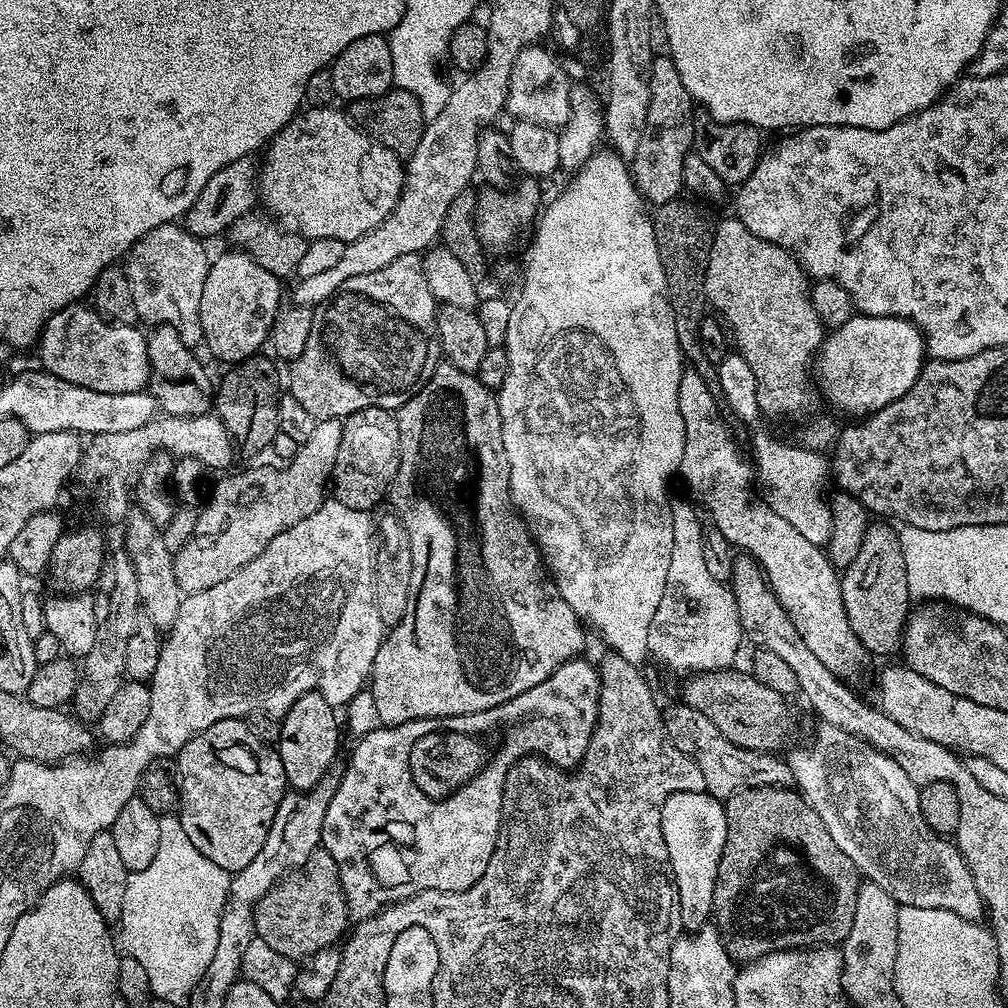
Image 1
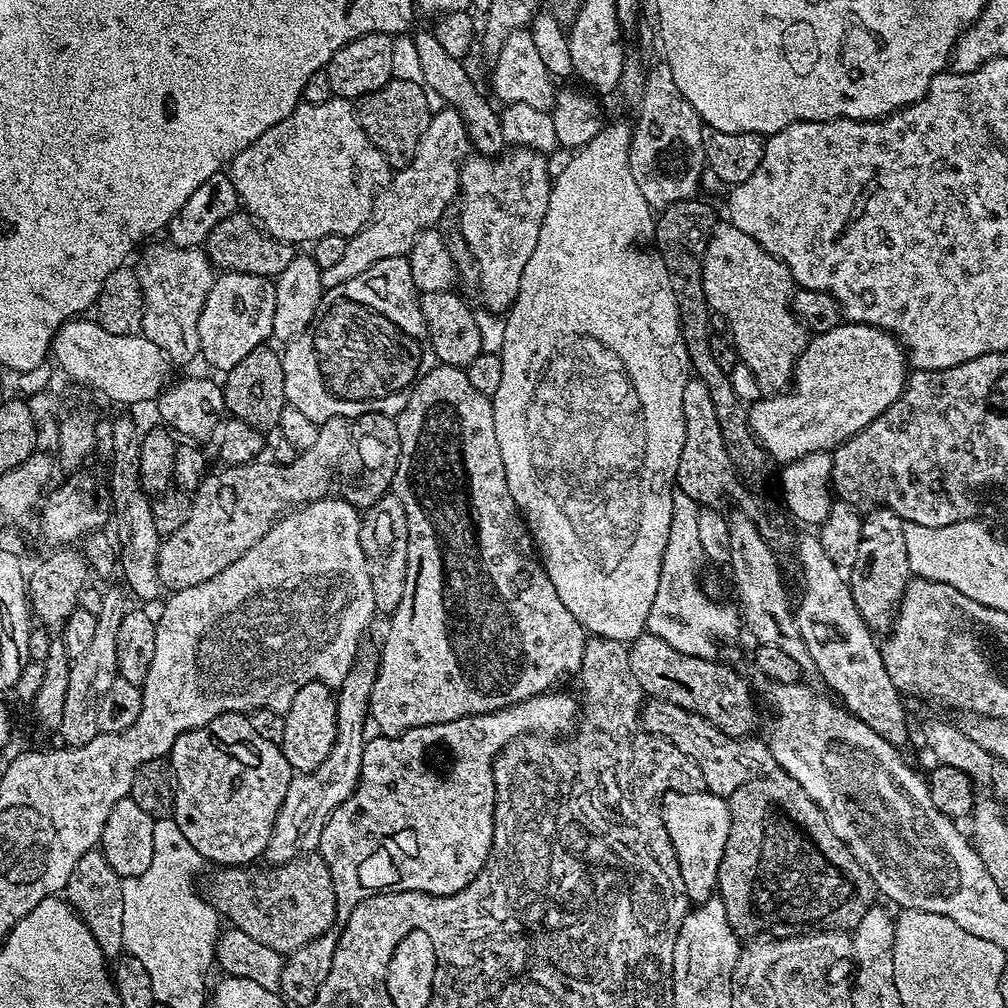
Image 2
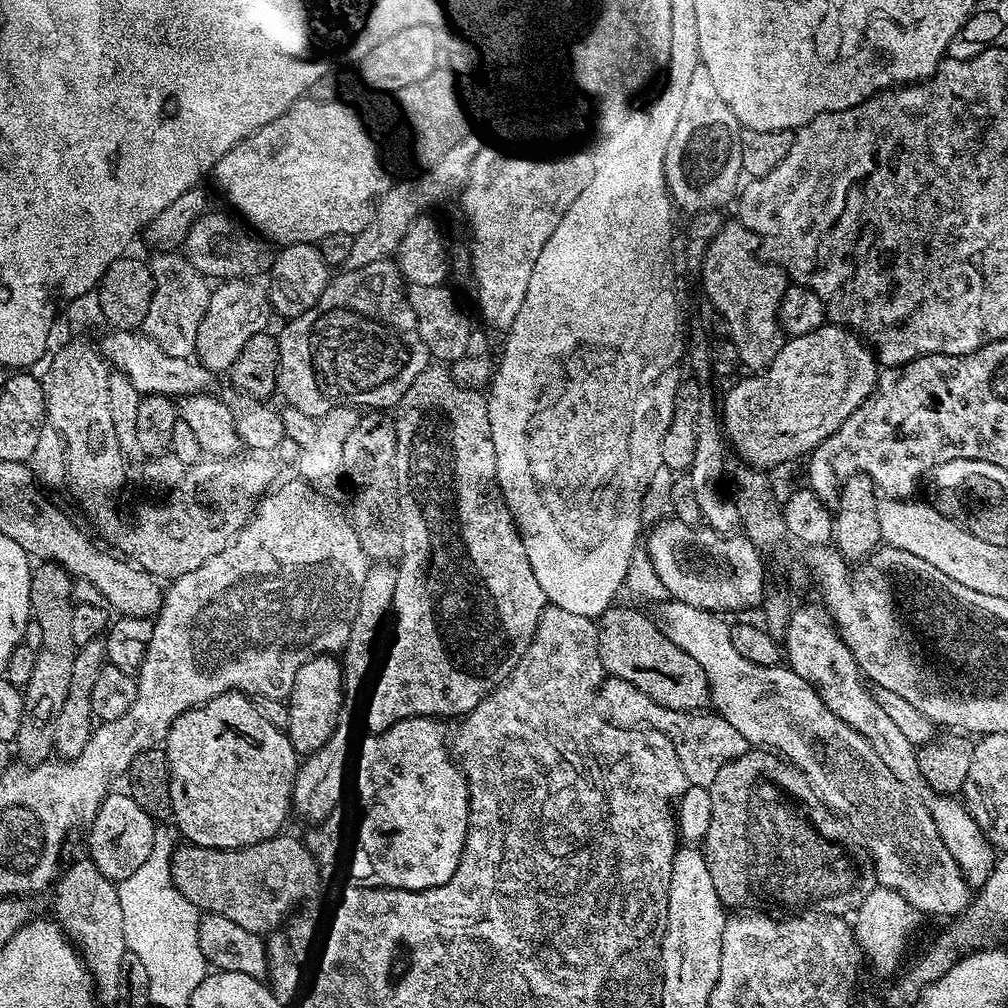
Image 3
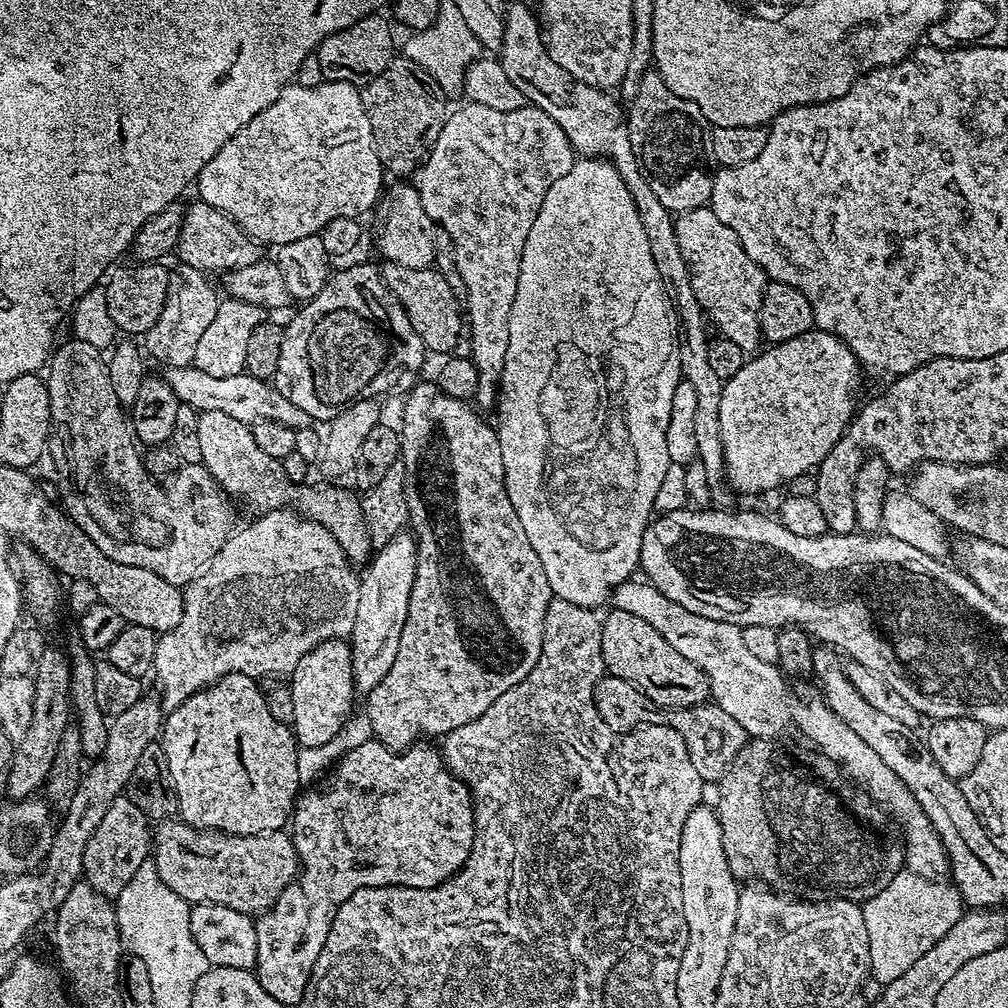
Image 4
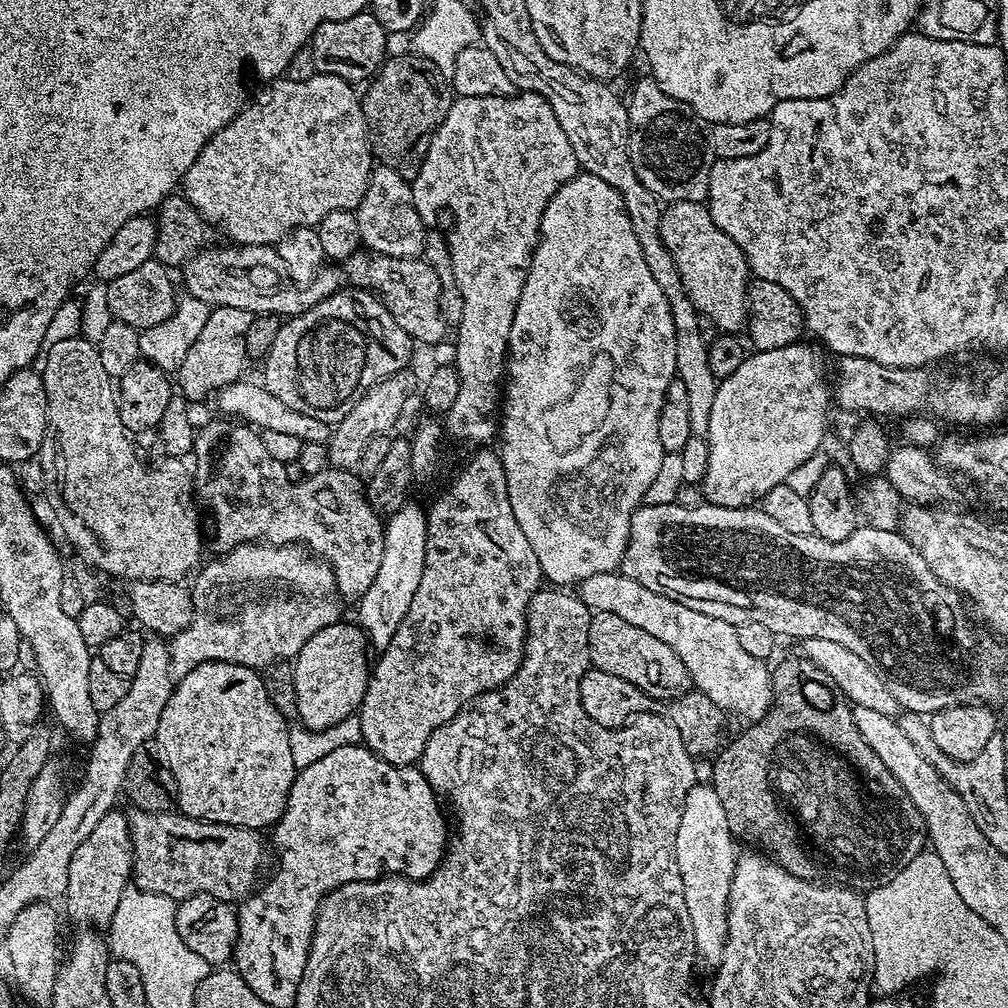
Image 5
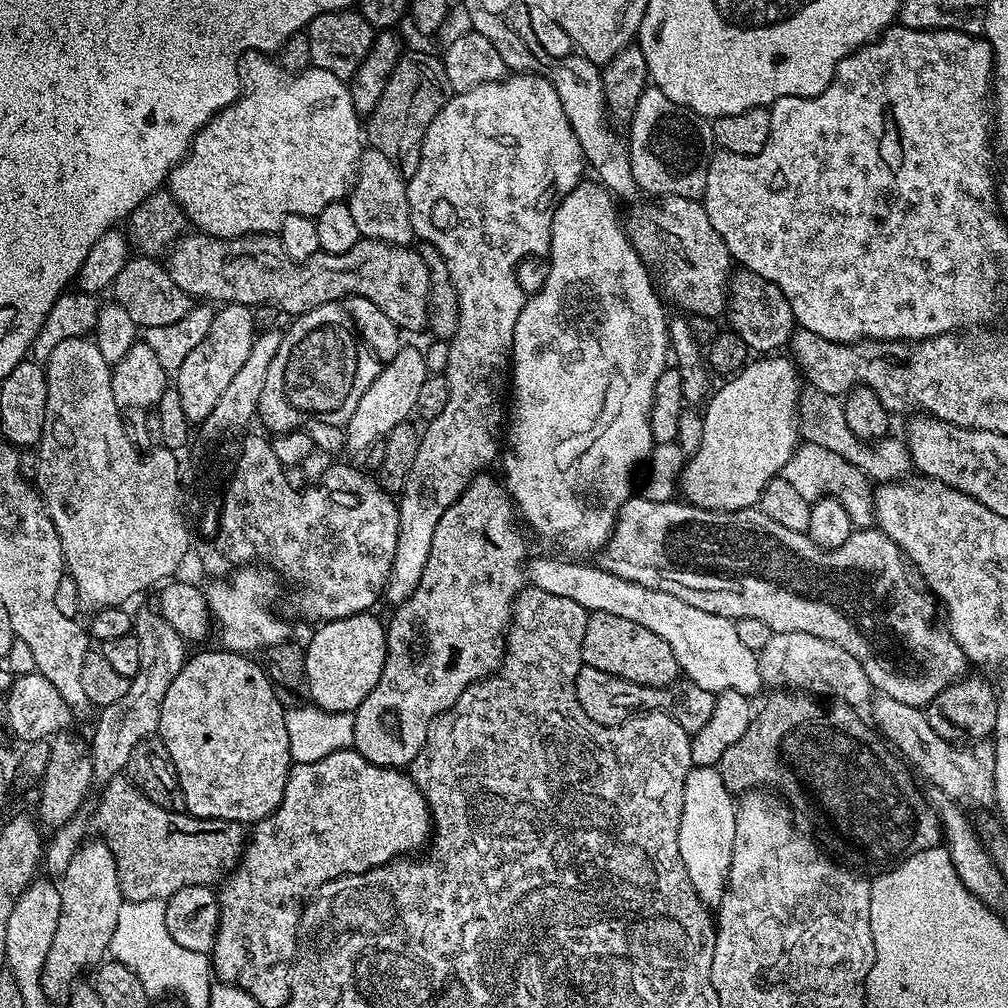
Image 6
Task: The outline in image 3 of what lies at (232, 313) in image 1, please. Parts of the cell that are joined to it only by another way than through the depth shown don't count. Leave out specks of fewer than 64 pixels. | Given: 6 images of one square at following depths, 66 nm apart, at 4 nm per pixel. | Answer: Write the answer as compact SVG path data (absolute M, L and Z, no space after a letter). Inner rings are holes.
M248 278L224 280L211 289L202 326L198 326L195 359L213 374L227 373L234 366L234 358L242 354L242 346L250 342L254 334L269 327L268 319L274 316L269 293L259 288L259 283Z

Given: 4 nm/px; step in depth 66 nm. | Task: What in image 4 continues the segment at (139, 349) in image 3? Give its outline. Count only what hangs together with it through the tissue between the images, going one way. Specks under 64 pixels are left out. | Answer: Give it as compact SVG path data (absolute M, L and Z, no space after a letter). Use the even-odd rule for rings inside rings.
M195 366L186 368L168 368L166 372L168 384L174 390L177 400L189 404L197 413L219 410L221 414L230 414L230 418L238 418L238 422L253 426L260 420L278 422L293 430L313 427L314 421L306 410L294 406L286 394L276 388L275 383L259 380L249 376L247 372L239 372L230 378L210 378L210 374L202 374Z

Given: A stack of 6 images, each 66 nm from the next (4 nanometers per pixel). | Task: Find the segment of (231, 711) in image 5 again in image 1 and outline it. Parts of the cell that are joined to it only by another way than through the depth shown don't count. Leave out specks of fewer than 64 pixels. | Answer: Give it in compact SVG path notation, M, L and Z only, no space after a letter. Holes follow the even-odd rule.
M233 718L222 722L214 722L214 726L202 730L197 736L192 736L190 742L175 757L175 762L180 773L180 807L178 815L182 822L182 830L186 830L190 842L194 842L194 846L198 846L198 850L202 854L206 854L206 858L210 858L210 862L214 862L214 866L222 866L222 870L226 870L229 874L235 874L246 866L250 866L250 861L258 855L258 850L262 850L262 845L266 843L266 834L270 834L270 822L274 822L274 814L278 810L278 806L288 788L288 779L284 773L279 751L273 745L264 744L258 738L254 738L254 734L250 734L248 725L243 719Z

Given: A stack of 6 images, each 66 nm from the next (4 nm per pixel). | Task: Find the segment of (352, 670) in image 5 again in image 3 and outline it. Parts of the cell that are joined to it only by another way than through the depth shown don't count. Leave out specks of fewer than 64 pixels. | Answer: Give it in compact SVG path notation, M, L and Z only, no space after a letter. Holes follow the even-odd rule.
M335 655L316 656L294 678L292 695L286 701L290 710L290 722L286 729L294 750L304 758L318 751L334 734L344 707L344 670Z

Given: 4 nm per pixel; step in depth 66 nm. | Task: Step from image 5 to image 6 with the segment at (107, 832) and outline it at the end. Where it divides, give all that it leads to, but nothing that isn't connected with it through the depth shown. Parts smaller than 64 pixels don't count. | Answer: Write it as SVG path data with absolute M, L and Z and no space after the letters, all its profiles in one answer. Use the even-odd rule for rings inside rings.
M89 839L77 848L74 858L70 858L70 866L66 866L58 880L61 917L41 973L41 982L49 998L67 997L73 985L83 977L80 975L87 968L95 969L109 955L114 926L118 926L122 897L116 859L103 839L95 839Z

